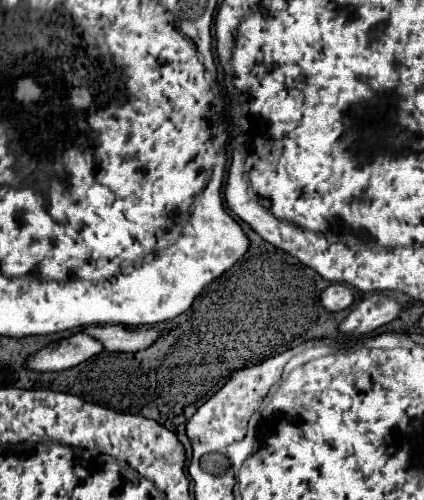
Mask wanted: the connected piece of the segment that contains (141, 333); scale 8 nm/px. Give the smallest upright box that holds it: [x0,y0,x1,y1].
[83,326,159,352]

